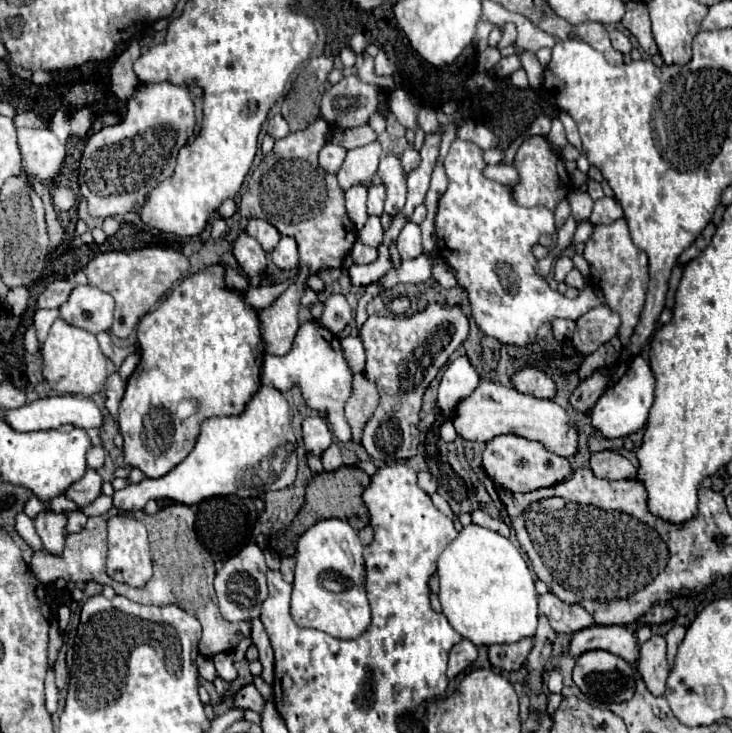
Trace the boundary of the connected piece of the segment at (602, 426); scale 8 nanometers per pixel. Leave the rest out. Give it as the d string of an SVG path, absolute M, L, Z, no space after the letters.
M635 356L629 370L625 372L625 376L615 386L605 390L605 394L599 398L599 402L591 410L593 428L603 438L631 436L637 430L641 430L647 422L649 410L651 410L651 404L653 404L653 384L655 384L655 378L653 378L653 372L649 368L649 364L641 356Z

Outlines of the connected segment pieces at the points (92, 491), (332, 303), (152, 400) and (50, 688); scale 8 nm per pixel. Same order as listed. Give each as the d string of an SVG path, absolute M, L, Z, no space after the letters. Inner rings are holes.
M87 470L87 474L71 484L65 490L65 496L77 504L89 504L101 494L101 476L95 470Z
M331 294L327 296L327 300L323 302L323 312L317 318L317 322L327 328L331 334L339 334L349 322L353 320L353 312L345 300L345 296L341 294Z
M213 264L209 268L203 268L199 270L197 274L185 278L181 284L177 284L173 288L173 292L159 304L157 310L153 312L147 312L139 326L137 326L137 342L139 342L139 348L141 348L141 362L139 366L135 368L135 372L131 374L131 378L127 380L127 390L125 390L125 396L121 400L121 406L119 406L119 426L121 426L121 434L123 434L123 440L125 440L125 446L123 446L123 454L125 454L125 464L133 466L133 468L139 468L147 478L161 478L165 474L169 474L179 462L183 462L187 458L187 454L191 452L193 444L195 444L195 438L199 434L199 424L205 420L205 418L211 418L211 416L235 416L235 414L241 414L245 404L251 400L251 396L259 390L261 386L261 368L263 368L263 356L265 356L265 344L263 344L263 336L261 336L261 324L259 324L259 316L257 316L257 310L253 306L249 306L245 302L245 296L241 292L237 292L235 288L231 288L227 282L225 282L225 268L221 264ZM181 402L195 402L197 404L197 410L189 416L189 418L179 418L177 416L177 408Z
M47 668L47 678L45 678L45 698L47 698L47 710L53 714L57 710L57 700L59 700L59 690L55 686L55 674L53 668Z

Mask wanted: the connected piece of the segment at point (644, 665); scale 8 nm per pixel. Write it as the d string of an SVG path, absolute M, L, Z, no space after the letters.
M653 636L639 646L639 658L635 662L647 690L655 696L663 696L669 666L665 660L665 640L663 636Z

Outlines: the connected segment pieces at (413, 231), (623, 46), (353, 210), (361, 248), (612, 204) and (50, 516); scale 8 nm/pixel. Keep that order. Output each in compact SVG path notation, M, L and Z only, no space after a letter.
M407 222L401 230L401 234L397 236L397 250L401 254L401 260L411 260L417 258L423 250L421 250L421 230L417 224Z
M613 30L609 36L611 36L611 44L613 44L615 50L619 50L621 54L629 54L631 52L631 42L629 42L629 38L623 32Z
M355 184L349 190L345 190L345 208L353 224L359 228L363 222L367 222L367 210L365 210L365 200L367 200L367 186L365 184Z
M356 241L351 250L351 254L353 256L354 264L365 265L376 260L378 251L376 248Z
M601 198L593 206L593 214L589 216L589 222L591 224L611 224L619 218L623 218L623 210L619 202L613 198Z
M43 510L35 518L35 528L37 534L43 540L43 548L51 554L61 554L63 544L65 544L65 526L67 526L67 516L71 512L53 512L53 510Z

